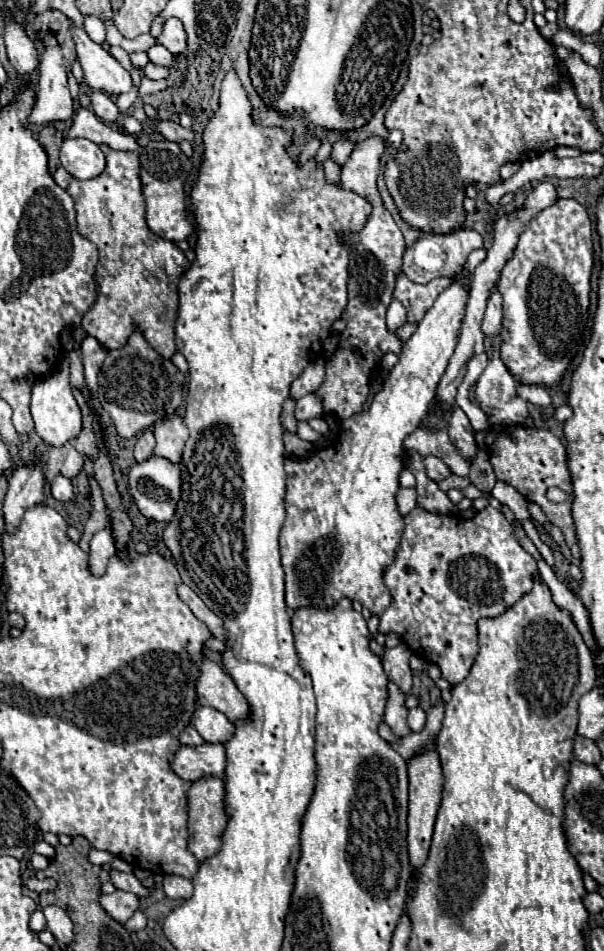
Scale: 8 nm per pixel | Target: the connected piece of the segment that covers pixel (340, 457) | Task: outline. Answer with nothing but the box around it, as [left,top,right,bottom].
[279,281,469,615]

